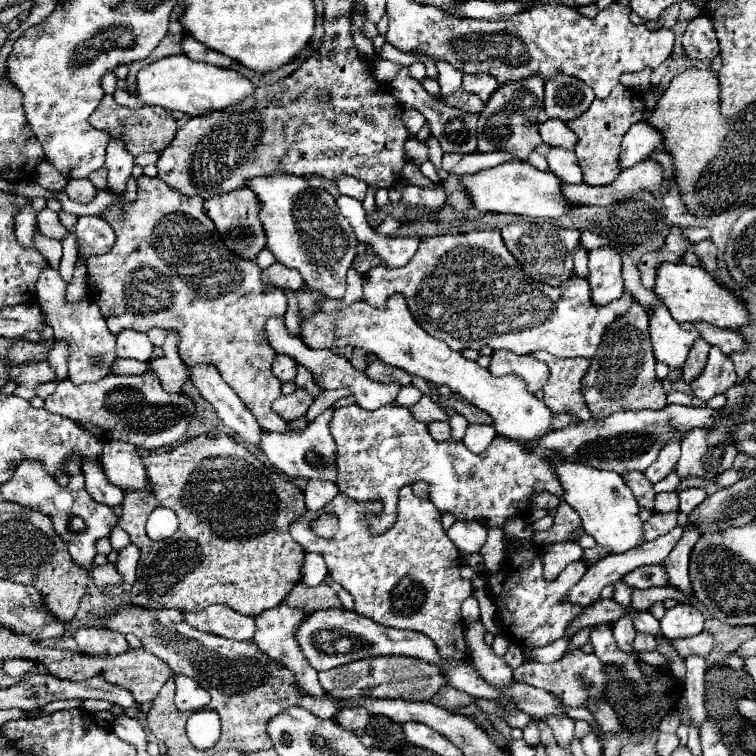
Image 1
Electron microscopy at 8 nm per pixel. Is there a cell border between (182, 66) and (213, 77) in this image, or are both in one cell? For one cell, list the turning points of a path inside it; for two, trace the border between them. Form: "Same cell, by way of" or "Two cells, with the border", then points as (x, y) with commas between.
Same cell, by way of (197, 71)

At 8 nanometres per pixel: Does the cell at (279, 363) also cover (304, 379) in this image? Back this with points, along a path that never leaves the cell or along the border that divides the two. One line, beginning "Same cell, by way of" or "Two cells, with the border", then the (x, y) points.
Two cells, with the border (294, 382), (295, 378), (297, 377), (298, 366)

